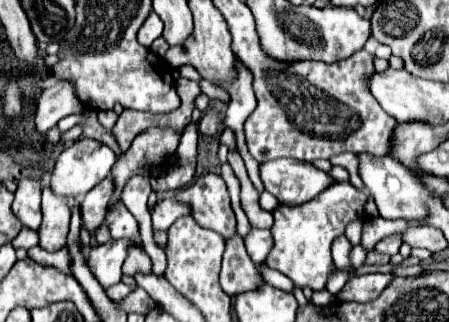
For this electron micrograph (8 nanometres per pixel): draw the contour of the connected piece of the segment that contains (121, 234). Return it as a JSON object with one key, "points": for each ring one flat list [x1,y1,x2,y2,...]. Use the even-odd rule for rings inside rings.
{"points":[[117,204,115,208,111,208,111,210,107,212,105,220,107,220,109,230,111,230,111,236,113,236,115,240,117,240,117,238,133,238,133,242,137,242,137,246,143,248,137,220,133,218,133,214,131,214,123,204]]}

